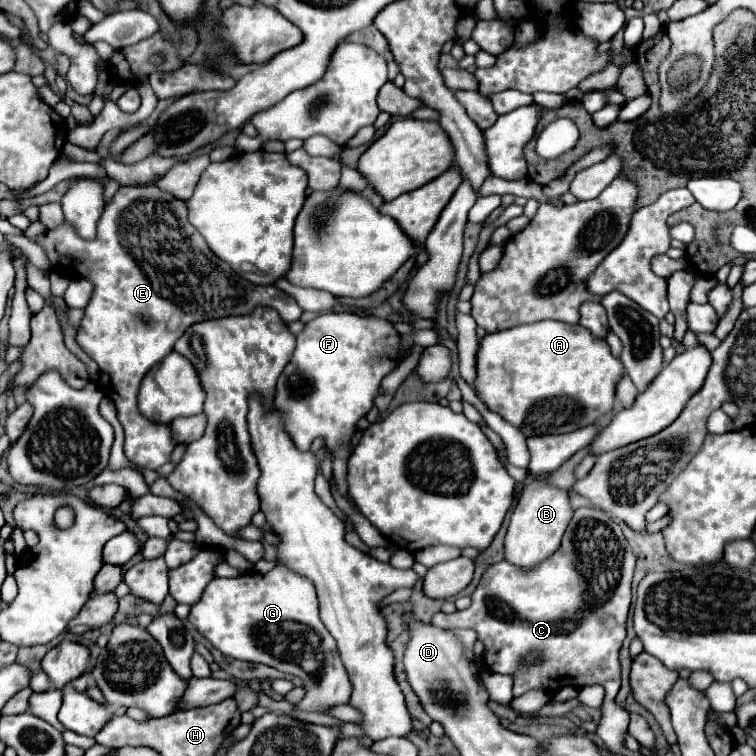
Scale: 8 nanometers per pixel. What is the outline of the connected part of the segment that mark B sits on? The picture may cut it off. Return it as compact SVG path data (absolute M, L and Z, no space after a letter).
M542 480L528 486L520 496L510 518L510 526L504 540L506 562L522 570L532 570L532 566L538 566L540 562L544 562L544 558L550 558L560 548L570 518L572 518L572 508L566 490L546 486Z

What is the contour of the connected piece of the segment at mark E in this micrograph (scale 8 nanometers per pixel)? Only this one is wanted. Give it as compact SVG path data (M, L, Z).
M156 184L120 186L112 200L106 204L98 220L96 238L92 242L76 238L76 230L72 230L68 222L62 222L60 226L36 236L36 244L46 252L50 264L64 266L64 258L68 258L74 266L74 274L80 274L72 278L88 278L94 284L92 298L84 308L84 318L80 322L76 342L100 366L100 388L116 404L118 420L126 434L126 458L150 470L156 470L158 466L168 462L170 452L174 450L172 432L170 426L152 424L150 420L140 416L136 396L144 374L172 352L174 342L184 334L184 330L208 318L244 316L250 314L256 306L274 308L284 322L294 322L304 312L290 294L278 290L276 286L256 286L240 278L234 270L230 270L228 264L224 264L224 260L216 258L214 268L214 254L208 250L208 244L204 242L200 232L188 222L186 202L180 202L180 198L172 198L172 194L160 190Z

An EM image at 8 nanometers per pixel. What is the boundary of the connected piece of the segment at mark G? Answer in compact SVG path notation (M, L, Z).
M276 564L276 568L264 576L242 574L238 578L214 578L204 590L200 602L192 606L188 622L224 656L246 660L246 662L256 662L256 664L266 664L280 672L300 676L306 688L306 696L298 704L300 710L326 712L330 706L346 704L350 698L348 672L344 670L344 664L340 664L340 656L338 656L332 634L326 630L326 626L322 624L318 616L316 588L302 574L288 570L288 566Z

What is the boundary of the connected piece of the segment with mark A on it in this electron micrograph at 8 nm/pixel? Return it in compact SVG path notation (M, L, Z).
M542 320L486 334L480 340L480 348L476 354L476 378L472 382L472 388L476 390L478 398L486 404L488 410L500 414L506 422L510 422L512 426L522 430L526 438L530 438L550 432L572 432L596 422L602 414L610 412L614 404L614 388L622 372L622 362L610 354L608 344L604 340L592 338L592 334L584 326Z

